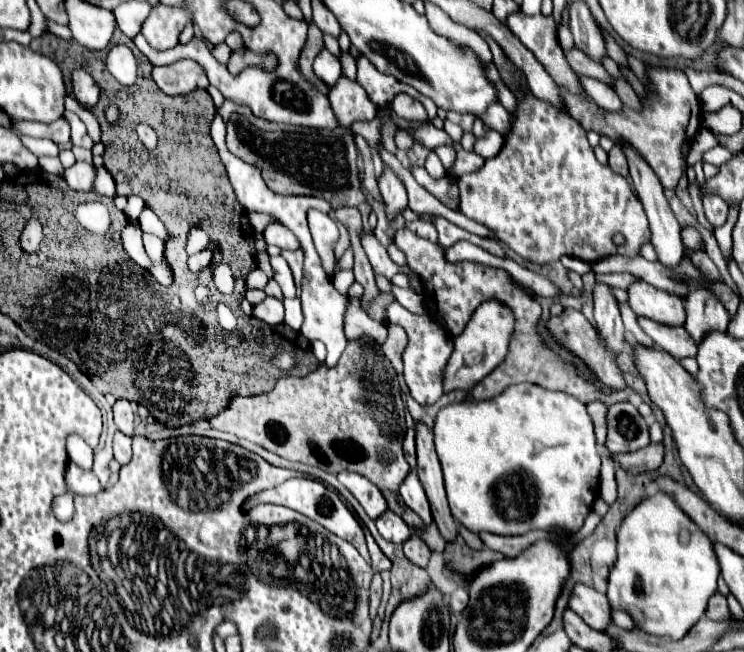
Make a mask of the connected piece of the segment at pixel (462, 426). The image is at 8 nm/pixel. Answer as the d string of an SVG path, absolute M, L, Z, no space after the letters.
M532 383L512 385L512 387L506 387L498 397L486 399L486 401L460 401L460 403L442 407L436 415L432 433L434 433L436 453L440 457L440 465L442 465L442 471L444 471L444 483L446 483L446 493L448 493L448 503L450 503L452 517L456 521L460 521L472 533L488 531L488 533L496 533L496 535L524 535L532 529L544 529L544 531L568 529L568 531L576 533L582 527L588 513L592 511L592 503L596 501L596 495L598 495L598 475L600 475L600 455L596 451L594 425L592 425L590 415L586 413L586 405L580 403L578 399L574 399L568 393L548 391L548 389L542 389L542 387L532 385Z

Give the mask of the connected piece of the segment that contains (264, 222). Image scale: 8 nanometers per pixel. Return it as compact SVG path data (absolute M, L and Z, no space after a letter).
M248 213L248 215L250 215L250 223L256 233L262 233L268 227L268 223L272 223L272 221L278 223L278 219L274 215L266 215L266 213Z

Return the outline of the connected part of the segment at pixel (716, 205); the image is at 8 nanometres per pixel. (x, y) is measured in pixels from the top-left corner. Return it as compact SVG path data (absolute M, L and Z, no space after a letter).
M706 193L704 195L704 211L706 211L706 217L712 223L712 227L720 227L720 225L726 223L728 203L724 199L720 199L718 195Z

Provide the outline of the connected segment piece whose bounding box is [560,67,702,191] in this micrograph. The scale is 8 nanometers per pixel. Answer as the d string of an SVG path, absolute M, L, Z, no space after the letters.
M648 67L648 75L652 79L652 89L654 93L648 91L648 101L642 101L642 113L630 111L624 107L620 113L608 113L602 111L592 99L582 101L576 99L574 95L568 95L564 89L560 89L566 107L570 115L580 121L586 131L594 129L602 135L612 135L612 137L624 137L628 139L640 155L646 159L646 163L656 171L660 183L664 189L676 189L678 179L682 177L682 167L684 167L684 157L682 157L682 143L694 139L696 131L700 129L700 119L702 119L702 109L698 103L698 95L692 91L690 83L686 81L686 75L676 71L676 69L658 69L658 67Z

